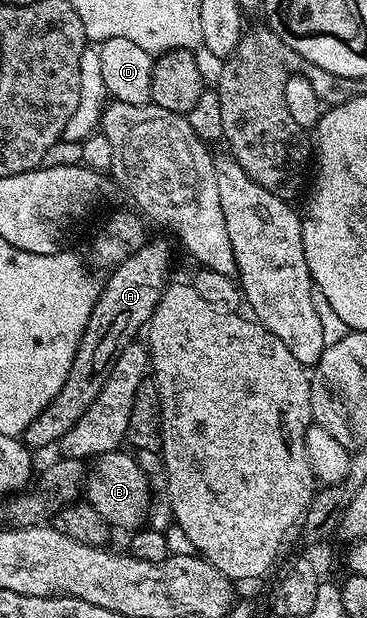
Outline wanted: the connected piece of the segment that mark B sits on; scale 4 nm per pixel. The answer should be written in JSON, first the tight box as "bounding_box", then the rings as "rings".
{"bounding_box":[84,450,152,532],"rings":[[[116,450],[106,452],[104,455],[97,457],[93,461],[92,472],[88,474],[84,494],[87,503],[96,510],[102,518],[104,518],[108,525],[112,528],[124,529],[124,532],[137,531],[147,519],[149,515],[150,501],[152,499],[152,486],[148,483],[147,476],[143,473],[142,468],[137,462],[137,457],[131,453],[126,454],[124,450]]]}

